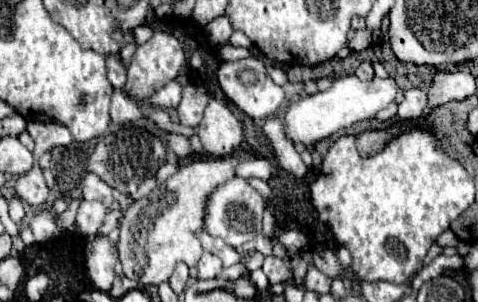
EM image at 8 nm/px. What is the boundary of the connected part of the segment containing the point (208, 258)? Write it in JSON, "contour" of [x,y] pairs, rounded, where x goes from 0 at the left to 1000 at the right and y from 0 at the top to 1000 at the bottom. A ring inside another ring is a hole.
{"contour":[[[425,834],[416,861],[416,921],[437,927],[437,921],[450,921],[458,901],[462,901],[462,854],[441,834]]]}

